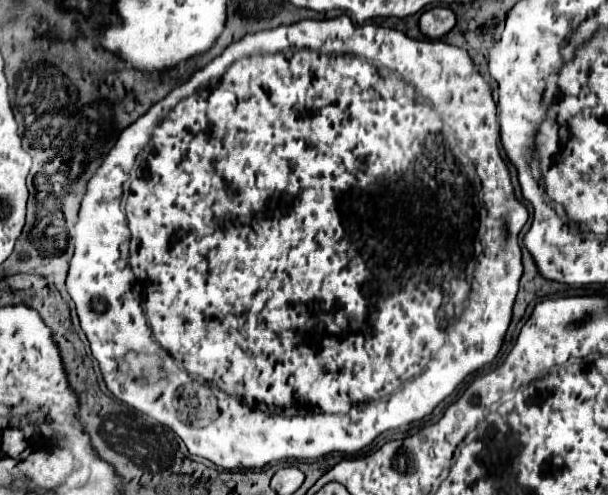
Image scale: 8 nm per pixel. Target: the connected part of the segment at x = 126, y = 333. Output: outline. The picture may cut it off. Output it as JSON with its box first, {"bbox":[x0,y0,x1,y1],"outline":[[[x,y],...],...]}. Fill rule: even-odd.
{"bbox":[66,16,528,470],"outline":[[[338,16],[332,20],[302,20],[292,26],[278,26],[274,30],[256,32],[250,36],[244,36],[242,40],[230,44],[218,58],[214,58],[208,66],[198,70],[188,82],[174,88],[162,102],[154,104],[144,116],[140,116],[134,124],[130,124],[116,140],[114,148],[106,156],[104,164],[96,170],[96,176],[88,182],[88,192],[82,200],[80,218],[76,224],[74,240],[76,250],[74,258],[70,262],[66,288],[70,298],[76,304],[76,312],[80,318],[80,326],[90,342],[92,356],[98,360],[104,382],[108,390],[122,400],[124,404],[144,412],[146,416],[152,416],[164,426],[170,426],[180,440],[186,444],[188,452],[200,458],[206,458],[214,462],[216,466],[222,466],[226,470],[234,468],[262,468],[268,462],[287,461],[291,459],[318,459],[326,456],[334,450],[342,452],[356,452],[364,446],[368,446],[378,434],[392,429],[408,426],[414,420],[420,420],[428,416],[446,396],[454,392],[454,388],[472,372],[480,370],[484,364],[492,362],[498,354],[504,334],[508,330],[510,318],[512,318],[512,306],[518,292],[518,280],[522,276],[522,252],[518,246],[518,234],[524,228],[528,220],[528,210],[524,202],[518,202],[514,198],[514,188],[510,184],[510,172],[500,156],[498,150],[498,136],[500,136],[500,124],[498,124],[498,112],[496,102],[492,98],[492,90],[488,82],[478,74],[474,68],[470,56],[442,40],[412,40],[406,34],[392,30],[392,28],[380,28],[380,26],[358,26],[352,24],[348,16]],[[186,382],[186,390],[192,398],[200,398],[200,406],[186,394],[182,394],[180,386]]]}

